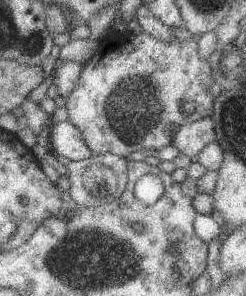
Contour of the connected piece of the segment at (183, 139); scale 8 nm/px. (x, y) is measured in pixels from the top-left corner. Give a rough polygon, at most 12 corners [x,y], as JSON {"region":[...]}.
{"region":[[204,117],[177,128],[172,145],[195,160],[216,140],[214,121]]}

